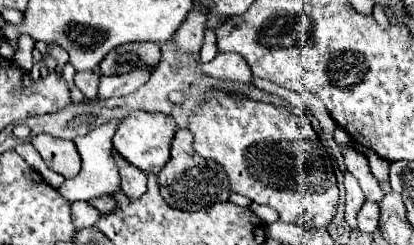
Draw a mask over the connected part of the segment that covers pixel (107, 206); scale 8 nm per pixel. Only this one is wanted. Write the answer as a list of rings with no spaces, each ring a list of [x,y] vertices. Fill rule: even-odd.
[[[94,198],[94,200],[90,200],[90,204],[94,208],[98,208],[102,214],[106,214],[106,212],[112,214],[116,210],[116,200],[114,198]]]

